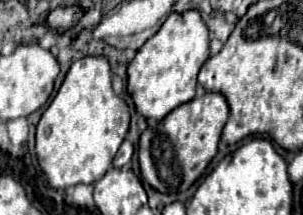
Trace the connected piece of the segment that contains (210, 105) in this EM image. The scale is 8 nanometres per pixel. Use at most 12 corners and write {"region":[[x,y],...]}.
{"region":[[204,93],[150,125],[142,179],[182,193],[214,155],[228,103]]}

